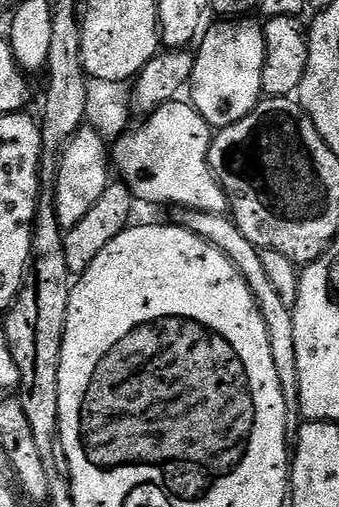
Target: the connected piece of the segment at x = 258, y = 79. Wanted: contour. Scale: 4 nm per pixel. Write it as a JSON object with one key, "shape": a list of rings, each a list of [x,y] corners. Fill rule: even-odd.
{"shape":[[[252,17],[225,18],[205,28],[199,40],[191,77],[191,104],[212,129],[231,126],[261,101],[266,58],[265,28]]]}

